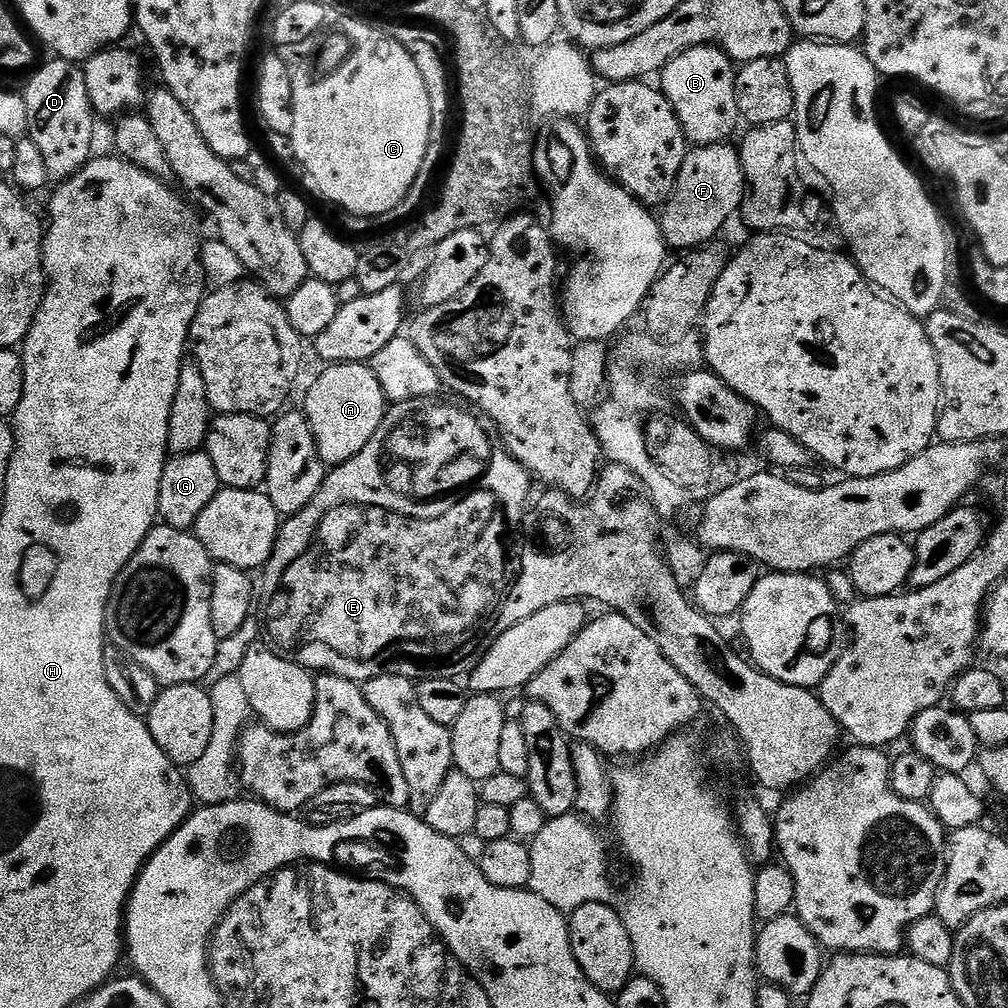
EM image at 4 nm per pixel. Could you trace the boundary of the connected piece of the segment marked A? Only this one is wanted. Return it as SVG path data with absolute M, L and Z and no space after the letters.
M367 363L334 364L312 384L302 411L314 430L318 454L325 465L344 464L374 438L386 411L386 401L378 378Z

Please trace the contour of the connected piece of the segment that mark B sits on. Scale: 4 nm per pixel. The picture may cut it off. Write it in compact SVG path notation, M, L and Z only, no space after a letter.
M712 44L694 46L678 54L658 73L658 87L670 106L674 106L674 114L678 114L689 145L723 144L731 137L728 135L736 124L741 123L736 101L736 74L734 61Z

